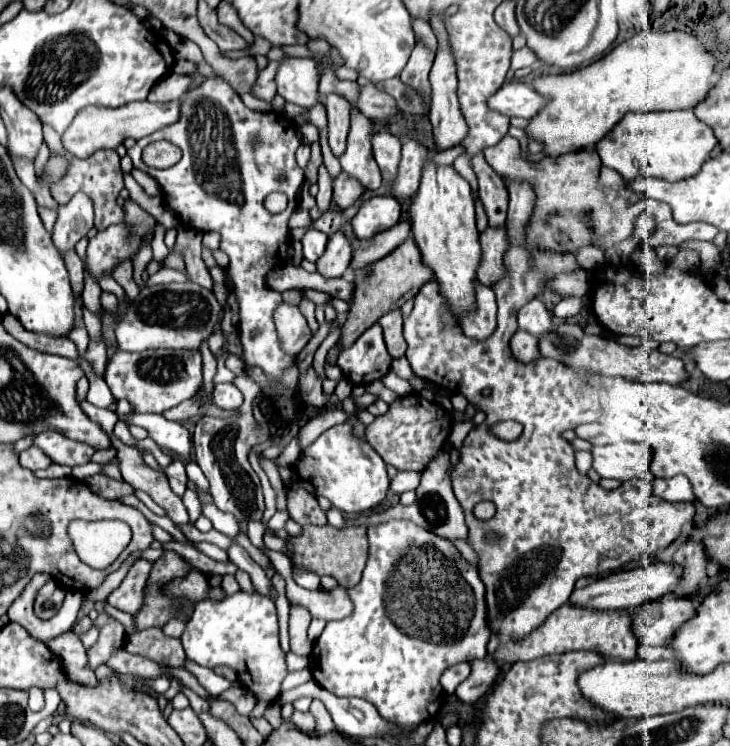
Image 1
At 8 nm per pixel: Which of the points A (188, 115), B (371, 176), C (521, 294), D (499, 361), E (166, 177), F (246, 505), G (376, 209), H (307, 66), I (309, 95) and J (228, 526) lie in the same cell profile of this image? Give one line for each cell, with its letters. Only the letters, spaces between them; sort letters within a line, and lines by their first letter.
A E
B
C D
F
G
H I
J

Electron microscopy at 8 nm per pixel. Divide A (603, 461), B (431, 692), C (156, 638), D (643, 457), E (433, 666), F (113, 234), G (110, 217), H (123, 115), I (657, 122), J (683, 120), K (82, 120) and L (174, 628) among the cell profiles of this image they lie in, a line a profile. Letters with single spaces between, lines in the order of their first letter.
A D
B E
C
F
G
H K
I J
L

